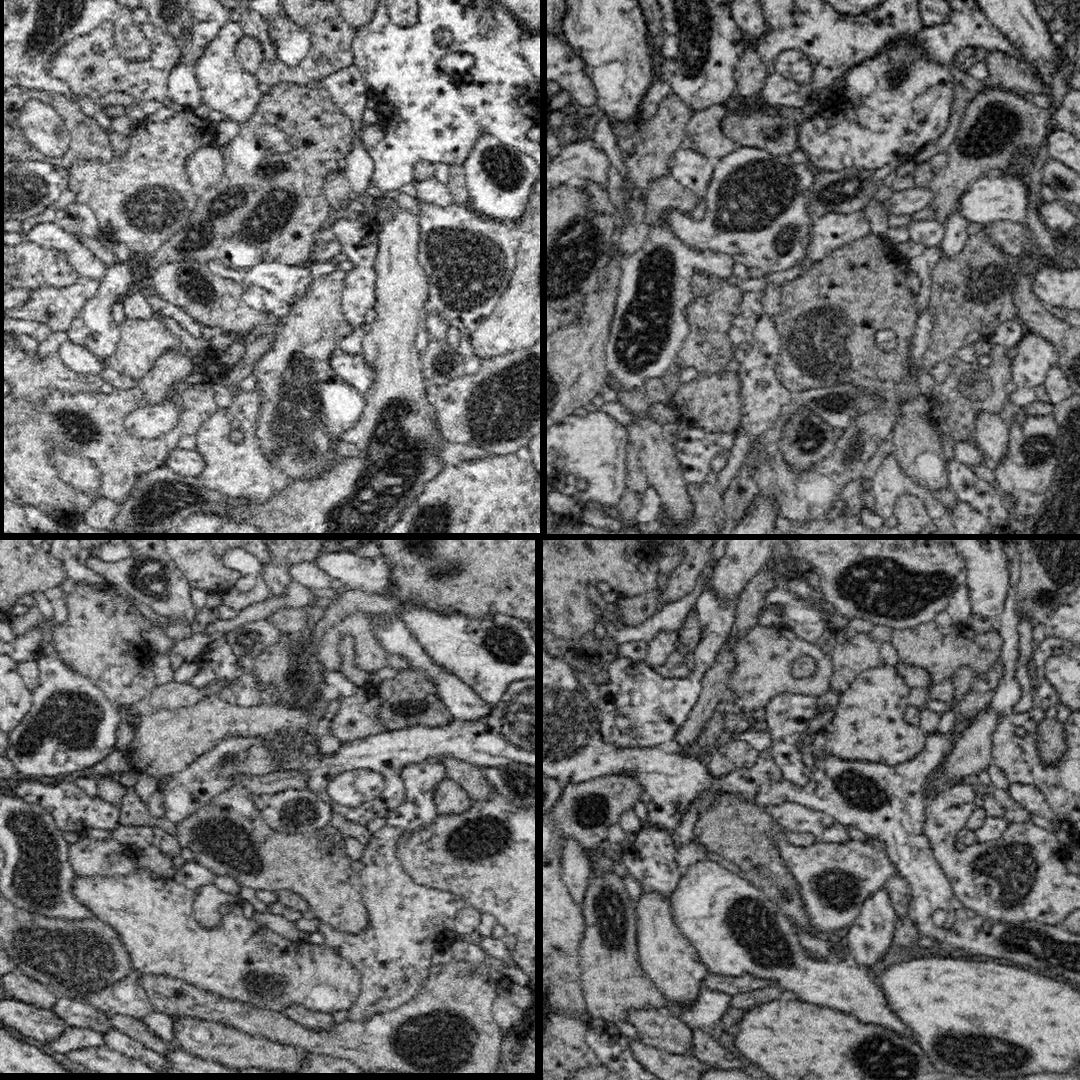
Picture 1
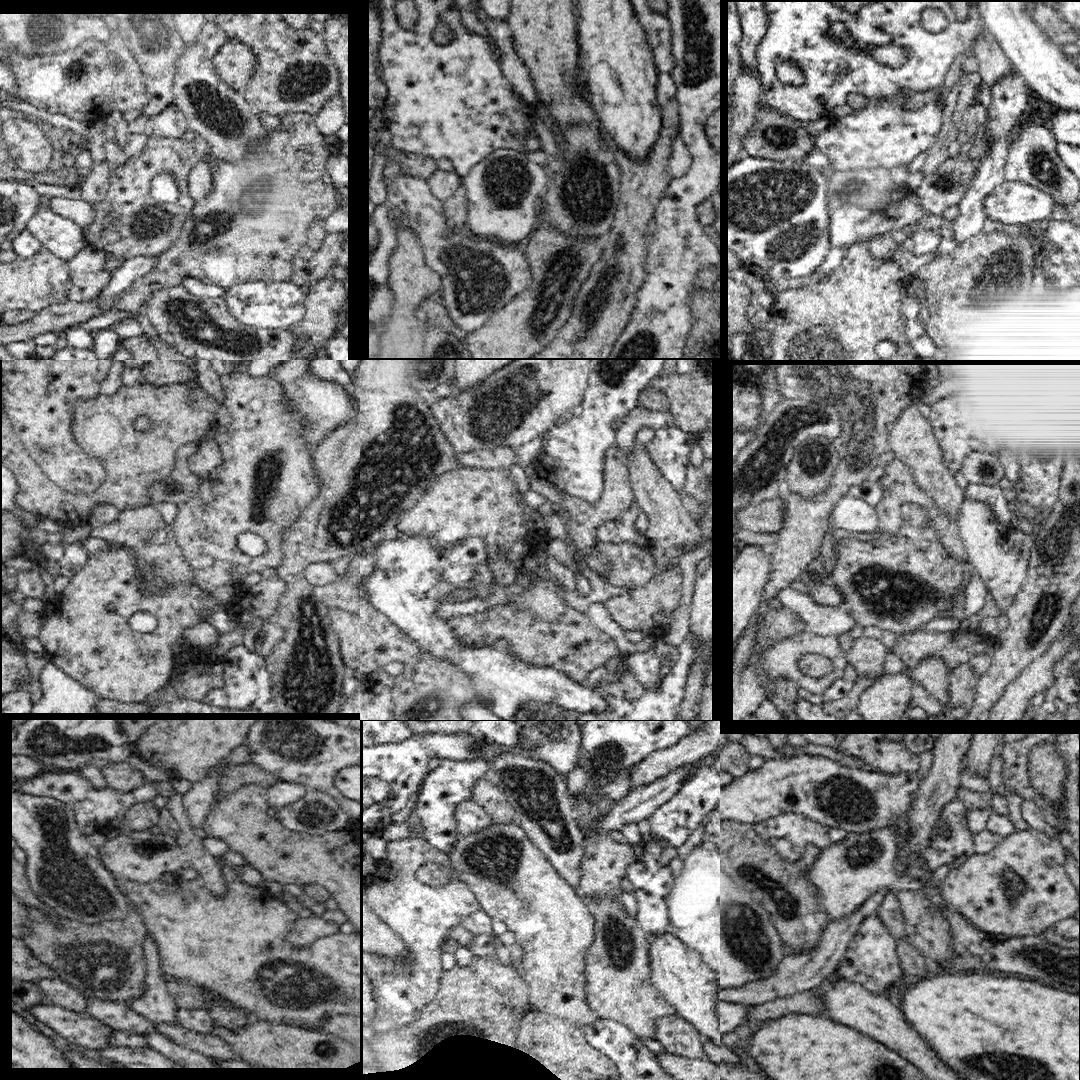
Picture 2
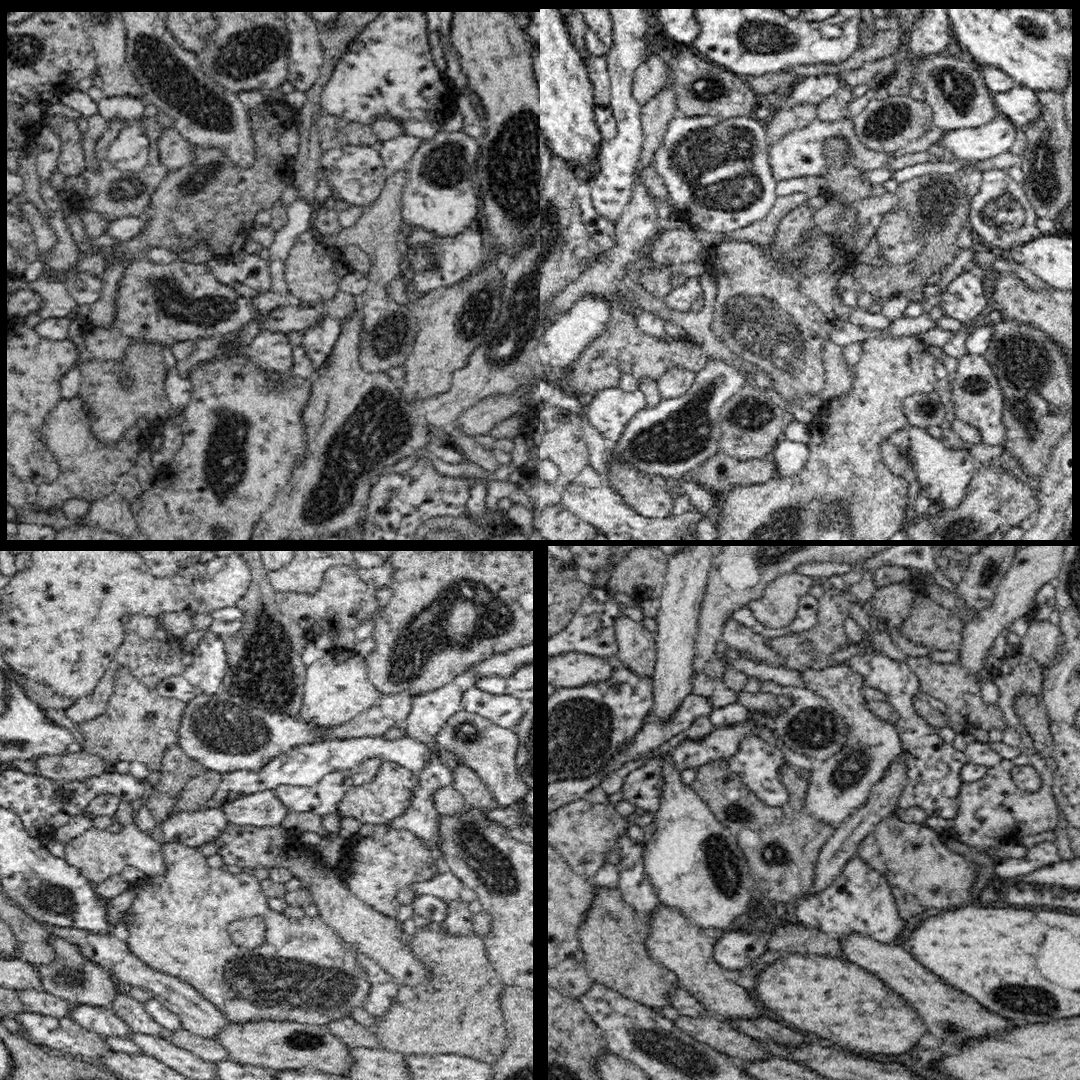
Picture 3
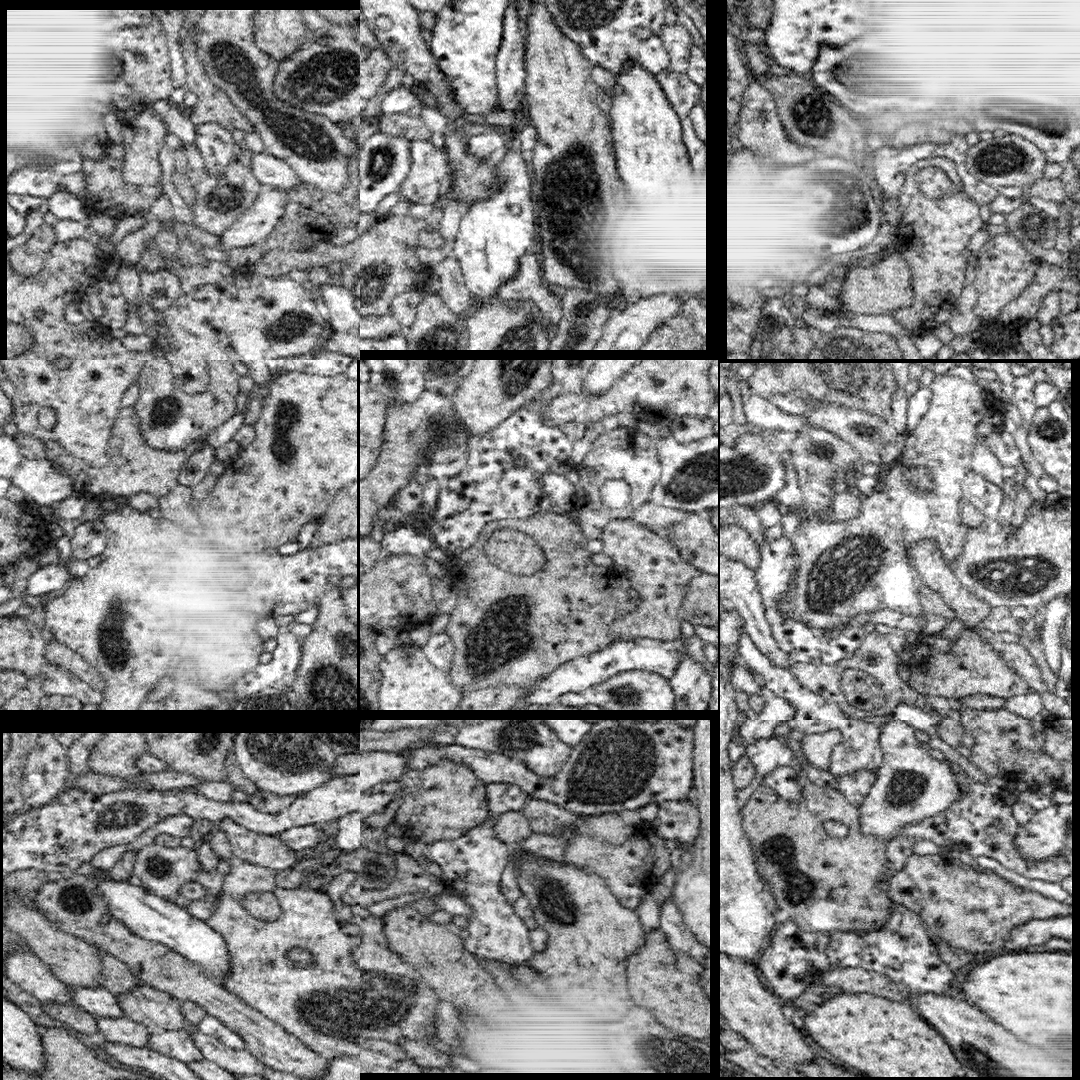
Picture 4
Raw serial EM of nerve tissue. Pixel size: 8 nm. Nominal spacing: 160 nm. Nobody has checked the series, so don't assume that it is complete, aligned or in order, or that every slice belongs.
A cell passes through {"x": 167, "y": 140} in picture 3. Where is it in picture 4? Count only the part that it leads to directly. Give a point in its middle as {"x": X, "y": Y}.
{"x": 270, "y": 171}

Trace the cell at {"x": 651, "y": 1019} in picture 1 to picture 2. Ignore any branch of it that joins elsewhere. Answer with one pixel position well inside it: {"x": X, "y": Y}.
{"x": 679, "y": 1037}

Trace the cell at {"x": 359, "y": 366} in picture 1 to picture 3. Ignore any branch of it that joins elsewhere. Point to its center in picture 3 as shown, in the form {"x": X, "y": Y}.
{"x": 271, "y": 351}

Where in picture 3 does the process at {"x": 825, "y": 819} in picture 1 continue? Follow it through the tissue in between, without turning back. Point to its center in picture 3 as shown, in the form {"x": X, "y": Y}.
{"x": 758, "y": 763}

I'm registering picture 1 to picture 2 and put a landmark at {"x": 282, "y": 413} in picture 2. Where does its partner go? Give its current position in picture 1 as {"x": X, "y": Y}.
{"x": 285, "y": 413}

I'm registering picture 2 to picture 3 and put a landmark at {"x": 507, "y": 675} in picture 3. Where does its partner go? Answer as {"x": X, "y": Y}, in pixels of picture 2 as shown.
{"x": 540, "y": 707}

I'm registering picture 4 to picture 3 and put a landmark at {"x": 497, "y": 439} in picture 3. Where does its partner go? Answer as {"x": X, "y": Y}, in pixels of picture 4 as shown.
{"x": 560, "y": 450}

